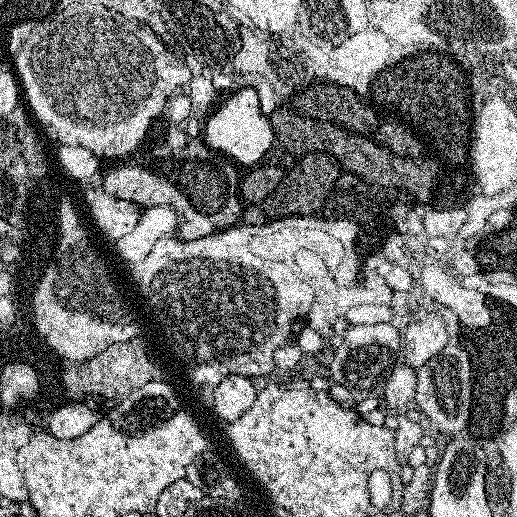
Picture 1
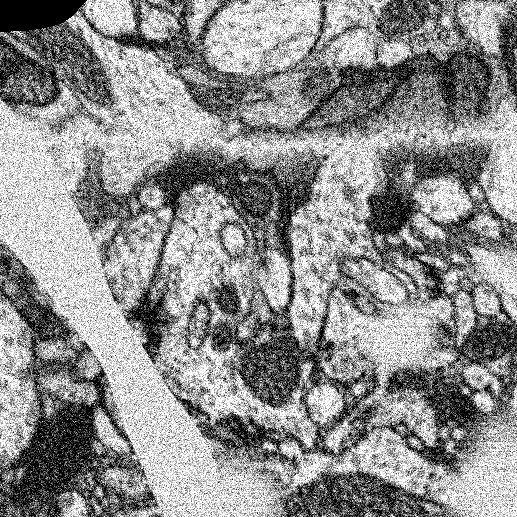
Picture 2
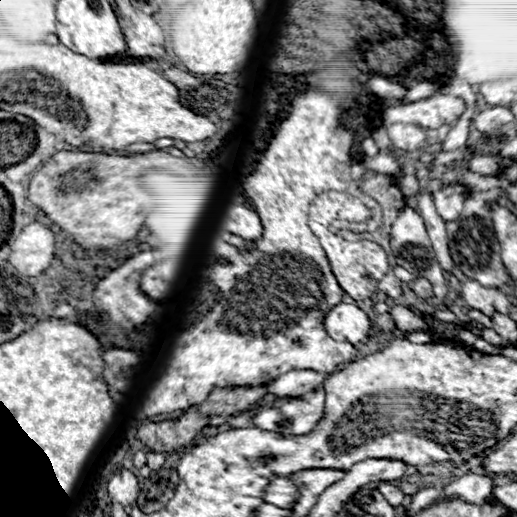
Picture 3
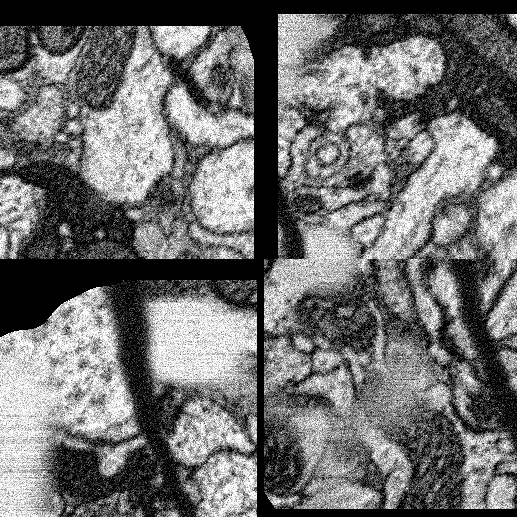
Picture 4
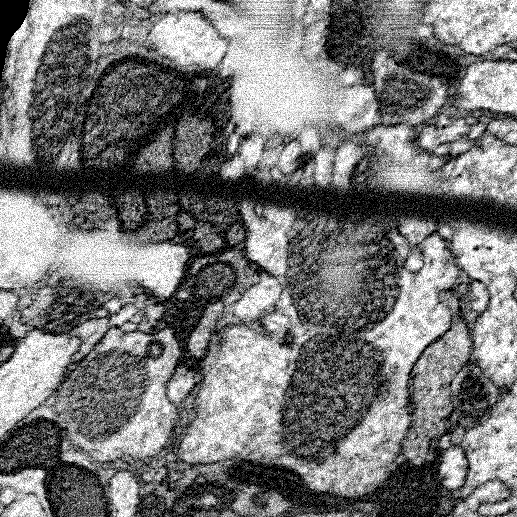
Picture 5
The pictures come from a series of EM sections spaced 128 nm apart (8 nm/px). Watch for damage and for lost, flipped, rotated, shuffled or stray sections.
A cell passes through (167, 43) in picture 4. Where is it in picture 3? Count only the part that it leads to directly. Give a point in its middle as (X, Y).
(88, 23)

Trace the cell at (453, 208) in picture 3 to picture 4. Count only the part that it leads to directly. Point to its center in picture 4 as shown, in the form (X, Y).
(368, 230)

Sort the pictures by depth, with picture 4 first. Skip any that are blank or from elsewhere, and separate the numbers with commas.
4, 2, 3, 5, 1

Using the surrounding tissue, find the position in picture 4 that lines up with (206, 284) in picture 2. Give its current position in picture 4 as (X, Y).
(208, 508)

